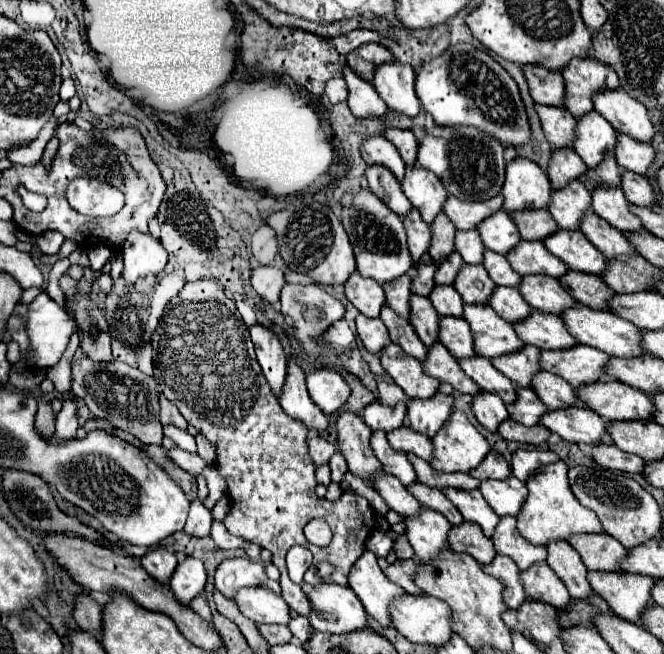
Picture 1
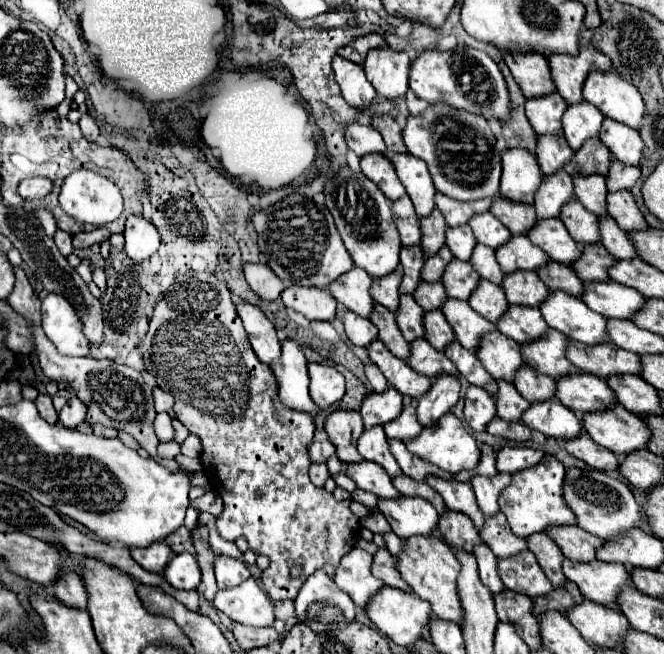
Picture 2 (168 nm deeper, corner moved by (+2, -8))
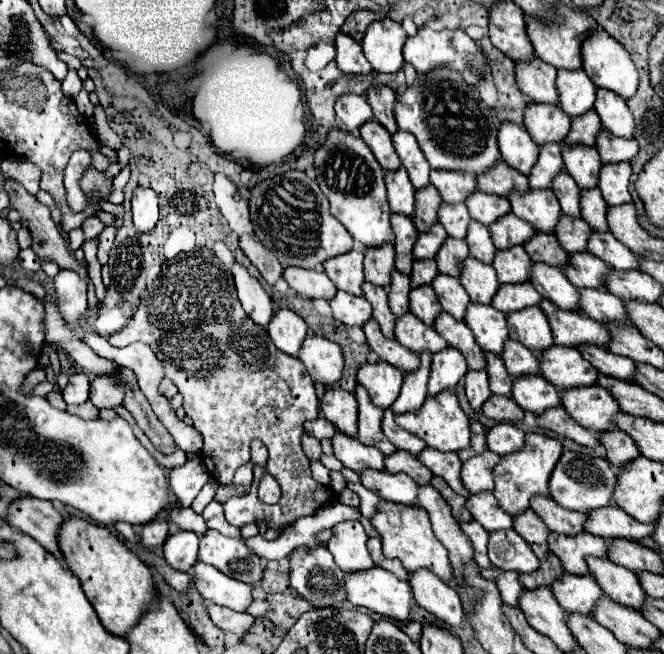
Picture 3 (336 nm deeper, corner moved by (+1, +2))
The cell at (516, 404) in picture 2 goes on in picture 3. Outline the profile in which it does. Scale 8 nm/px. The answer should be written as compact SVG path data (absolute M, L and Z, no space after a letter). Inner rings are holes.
M485 354L485 356L487 356L487 374L489 374L491 392L497 394L497 396L509 398L511 388L513 388L513 378L505 370L505 364L501 362L499 356L493 356L493 354Z

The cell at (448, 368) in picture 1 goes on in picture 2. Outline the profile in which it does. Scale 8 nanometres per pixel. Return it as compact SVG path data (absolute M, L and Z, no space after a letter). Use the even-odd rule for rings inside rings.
M418 338L416 342L410 344L410 358L406 360L406 364L428 378L434 378L444 372L460 376L456 366L448 360L448 356L444 352L432 348L424 338Z

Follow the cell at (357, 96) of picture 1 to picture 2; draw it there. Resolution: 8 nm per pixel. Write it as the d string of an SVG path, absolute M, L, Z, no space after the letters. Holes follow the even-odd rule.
M336 56L332 62L334 74L336 74L336 82L340 86L340 92L344 96L344 100L352 106L356 106L358 110L366 110L368 104L374 100L376 90L370 86L364 68L356 66L354 62L348 62L346 58Z

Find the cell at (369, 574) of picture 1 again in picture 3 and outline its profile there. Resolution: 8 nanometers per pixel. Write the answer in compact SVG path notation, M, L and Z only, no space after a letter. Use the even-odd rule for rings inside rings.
M341 522L333 528L333 538L327 542L327 550L343 572L365 572L375 566L367 552L367 538L361 522Z

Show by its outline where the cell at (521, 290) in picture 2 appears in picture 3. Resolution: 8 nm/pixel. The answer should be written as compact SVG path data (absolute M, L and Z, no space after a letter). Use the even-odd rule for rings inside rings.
M509 248L505 252L497 252L493 260L493 268L497 270L497 278L501 284L523 284L531 280L529 254L525 248Z

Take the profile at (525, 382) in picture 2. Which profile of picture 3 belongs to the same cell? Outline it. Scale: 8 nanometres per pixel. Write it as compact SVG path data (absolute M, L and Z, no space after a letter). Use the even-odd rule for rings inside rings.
M507 340L505 342L505 352L501 354L507 372L513 378L521 378L521 376L535 376L541 372L539 366L539 358L529 352L529 348L525 348L523 344L517 344L515 340Z

